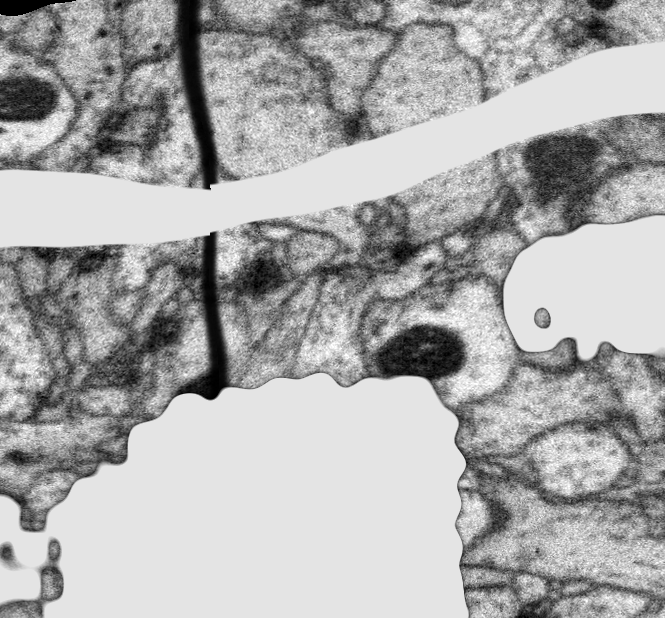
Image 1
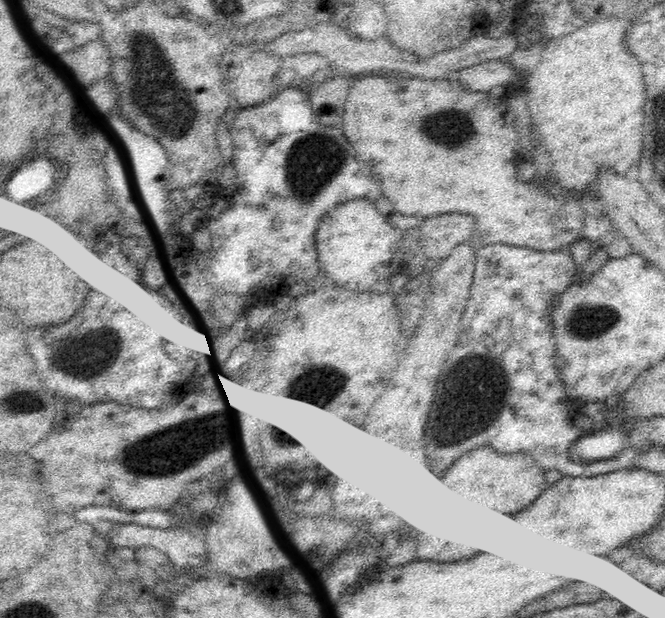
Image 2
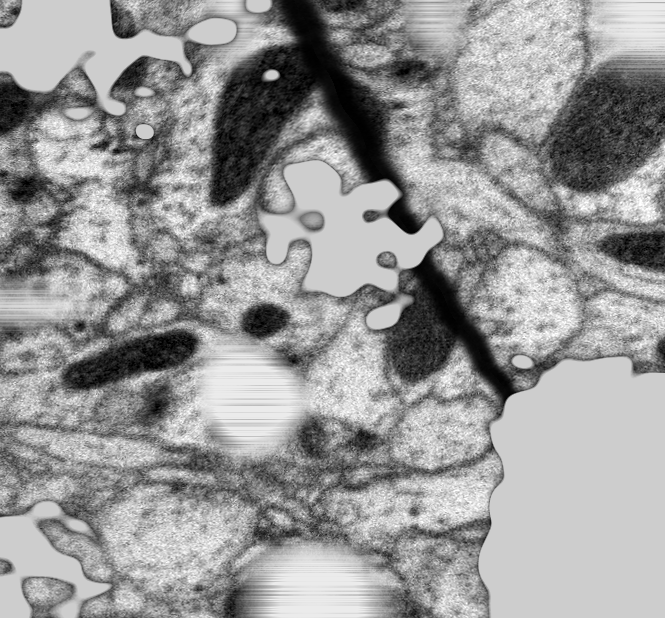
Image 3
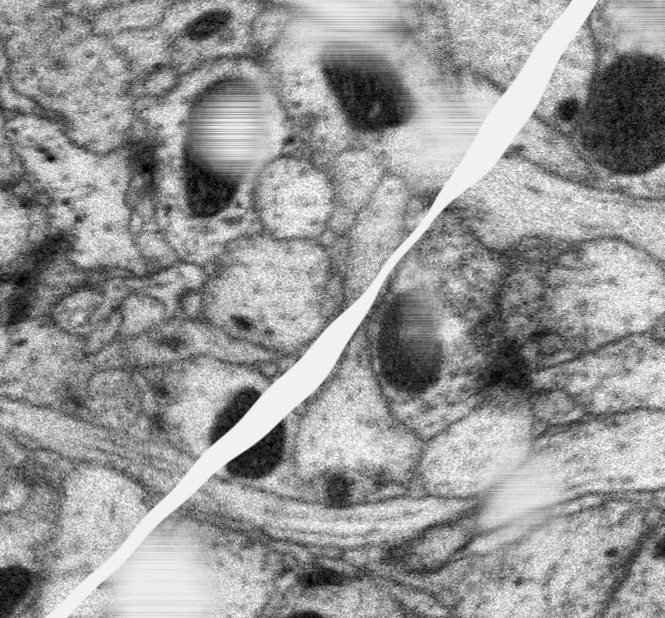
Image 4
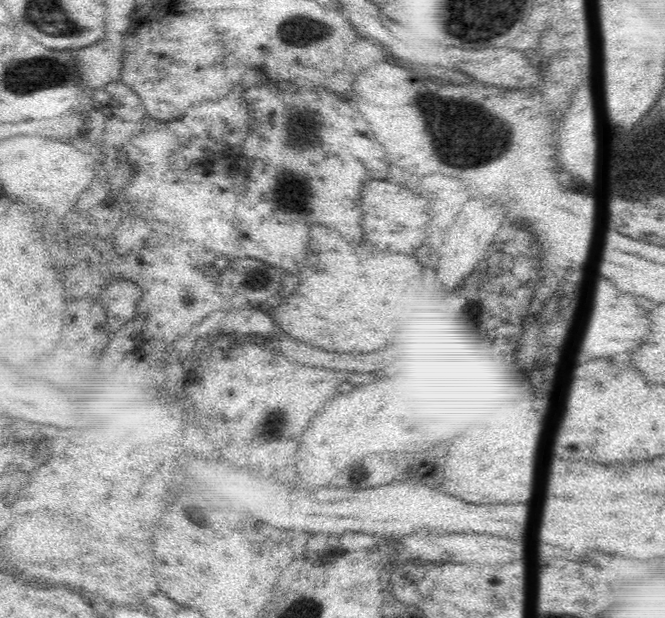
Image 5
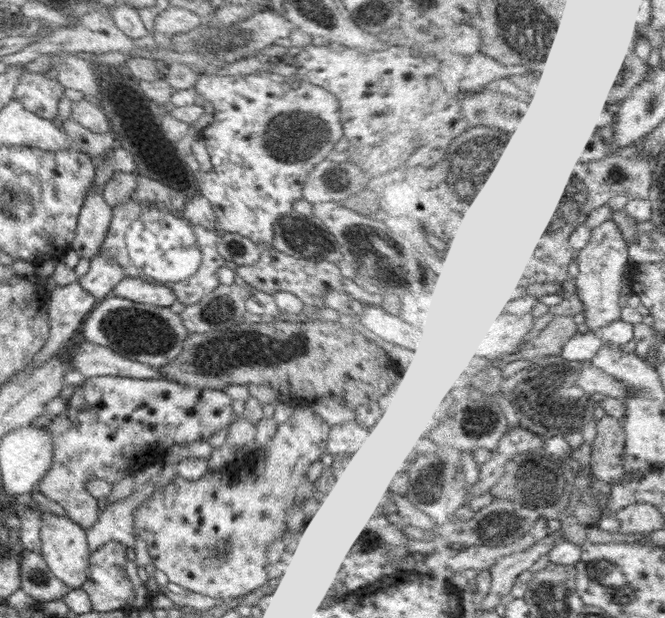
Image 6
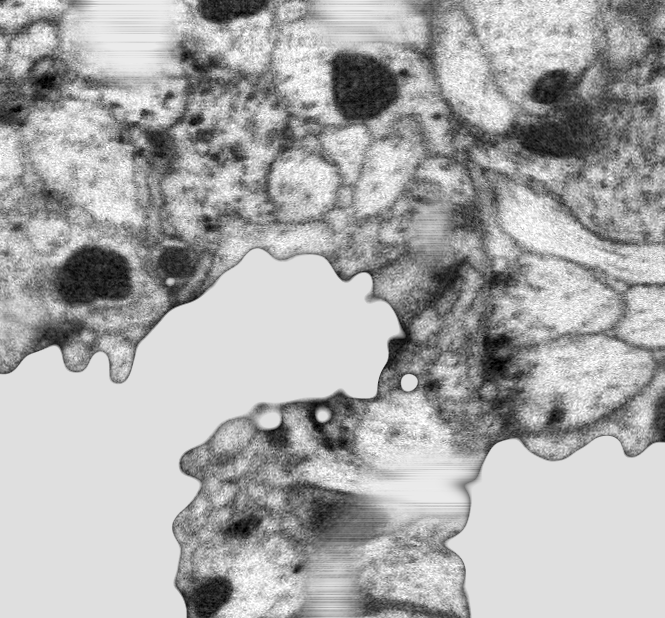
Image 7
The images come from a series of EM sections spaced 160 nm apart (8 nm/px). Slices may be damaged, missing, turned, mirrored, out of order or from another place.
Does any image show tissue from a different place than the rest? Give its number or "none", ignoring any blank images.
6

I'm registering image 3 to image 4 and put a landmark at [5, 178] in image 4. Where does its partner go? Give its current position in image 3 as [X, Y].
[19, 172]

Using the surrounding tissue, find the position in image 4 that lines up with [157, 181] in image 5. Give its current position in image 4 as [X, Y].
[97, 214]

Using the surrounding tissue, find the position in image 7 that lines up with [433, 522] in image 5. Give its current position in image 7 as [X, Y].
[354, 492]

